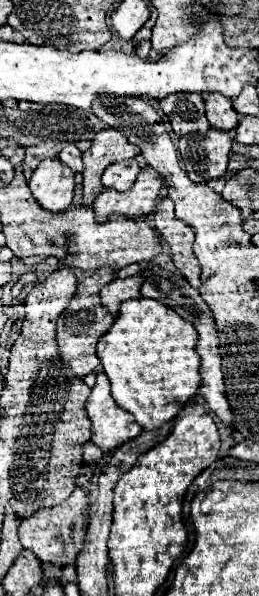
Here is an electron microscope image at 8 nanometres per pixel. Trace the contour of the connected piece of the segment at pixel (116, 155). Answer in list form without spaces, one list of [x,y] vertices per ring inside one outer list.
[[[102,130],[94,136],[92,146],[82,154],[84,158],[84,188],[82,188],[82,206],[92,206],[94,198],[104,190],[100,178],[106,166],[118,160],[128,160],[138,156],[140,150],[124,138],[118,130]]]

